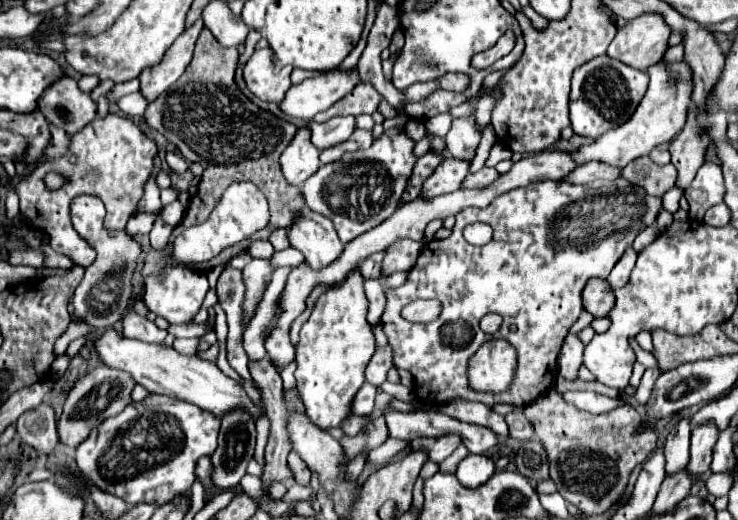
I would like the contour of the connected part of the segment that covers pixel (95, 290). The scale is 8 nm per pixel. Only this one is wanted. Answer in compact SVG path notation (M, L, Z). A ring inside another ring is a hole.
M76 196L70 204L70 216L74 229L82 238L86 238L98 252L94 264L90 264L84 272L82 282L76 286L72 304L76 322L86 322L94 330L104 330L122 320L122 314L130 308L132 302L132 276L138 268L138 256L142 254L142 246L126 232L126 230L106 230L102 226L102 218L106 215L105 206L94 196Z

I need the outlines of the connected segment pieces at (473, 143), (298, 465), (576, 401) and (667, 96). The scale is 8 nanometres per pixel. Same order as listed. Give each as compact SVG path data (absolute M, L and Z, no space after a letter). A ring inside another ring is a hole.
M474 116L458 118L452 122L450 132L446 134L446 148L454 158L472 160L476 156L476 148L480 142L480 132L476 130Z
M290 452L288 455L288 465L294 473L294 478L297 483L303 483L304 486L310 486L311 472L307 469L305 462L296 452Z
M566 392L564 394L566 402L574 404L580 410L586 410L590 414L602 414L602 412L610 412L614 408L627 402L629 395L621 395L616 399L608 398L608 396L600 396L594 392Z
M684 60L656 62L654 66L648 68L648 76L650 76L648 92L644 94L642 102L634 110L632 118L628 122L624 122L622 126L608 130L592 144L576 150L572 156L578 164L590 162L590 160L600 160L610 166L624 168L630 160L646 156L656 146L670 142L682 130L682 126L686 124L686 116L688 116L688 108L690 108L690 94L694 88L694 78L692 78L692 70L690 70L688 62L684 62Z

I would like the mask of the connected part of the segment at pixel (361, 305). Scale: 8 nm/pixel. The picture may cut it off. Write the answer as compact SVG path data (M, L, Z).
M350 272L342 286L318 298L312 316L300 330L296 348L298 368L294 376L308 416L322 430L342 428L344 420L350 418L354 394L364 384L364 370L376 348L374 332L366 322L366 312L368 300L364 296L364 280L360 272Z

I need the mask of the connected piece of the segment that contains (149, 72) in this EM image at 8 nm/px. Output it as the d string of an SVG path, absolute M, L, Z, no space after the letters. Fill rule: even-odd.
M196 20L188 30L184 30L184 34L180 34L174 40L174 46L170 46L170 50L166 50L162 62L158 62L158 66L150 66L146 70L142 70L142 74L138 76L140 80L140 94L148 100L154 102L154 98L158 98L164 90L170 88L170 84L174 84L182 72L186 70L186 66L192 60L192 50L196 44L196 38L202 30L202 20Z

